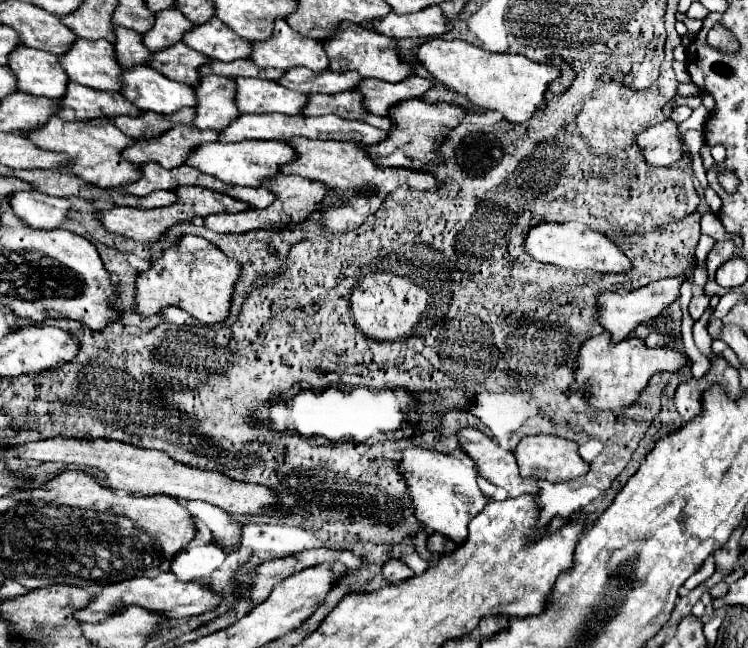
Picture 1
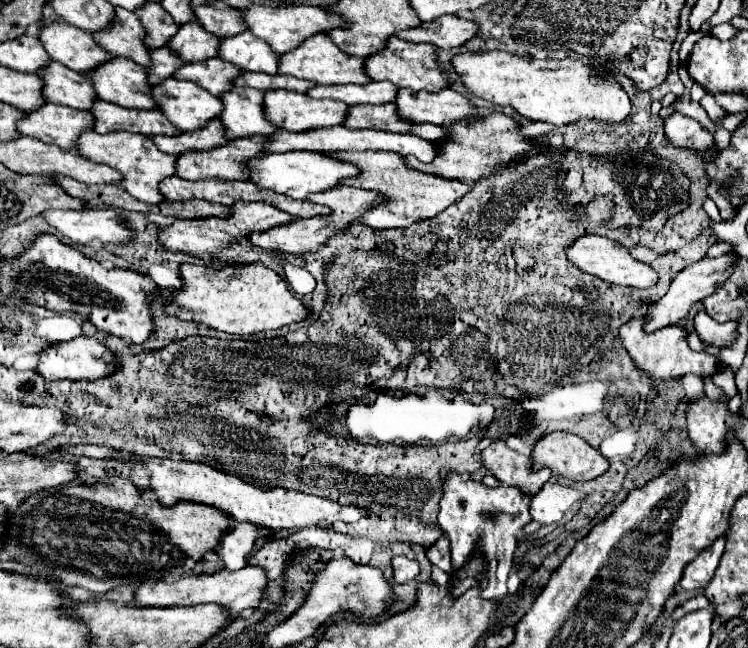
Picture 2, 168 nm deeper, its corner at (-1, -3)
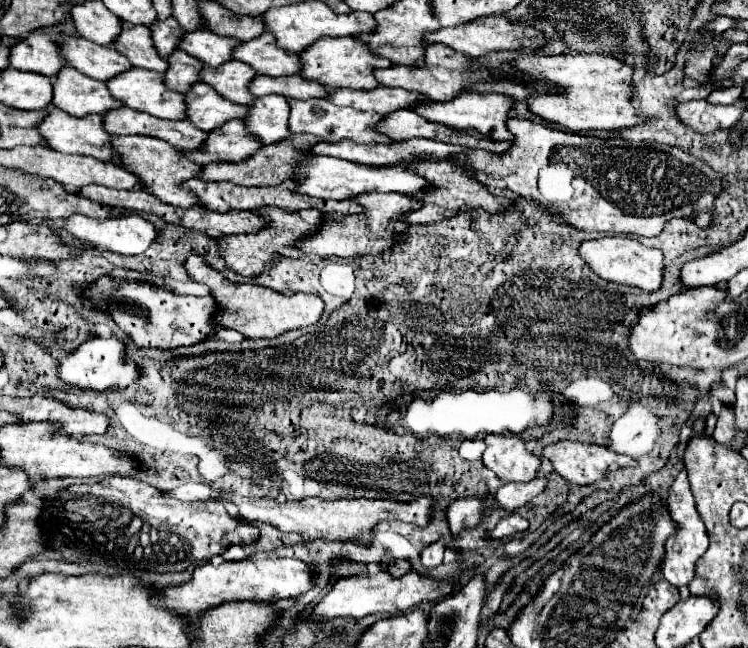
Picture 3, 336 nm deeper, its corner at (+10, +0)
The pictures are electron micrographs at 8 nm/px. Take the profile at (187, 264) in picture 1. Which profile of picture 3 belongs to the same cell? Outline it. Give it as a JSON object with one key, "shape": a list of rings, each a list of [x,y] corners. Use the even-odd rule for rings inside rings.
{"shape":[[[193,254],[185,264],[189,276],[195,282],[203,282],[213,290],[213,298],[225,308],[225,316],[221,316],[221,326],[241,332],[247,338],[277,338],[289,330],[297,330],[303,326],[315,324],[323,314],[323,300],[315,294],[293,294],[285,296],[275,290],[257,286],[257,284],[233,284],[221,272],[211,268],[203,256]]]}

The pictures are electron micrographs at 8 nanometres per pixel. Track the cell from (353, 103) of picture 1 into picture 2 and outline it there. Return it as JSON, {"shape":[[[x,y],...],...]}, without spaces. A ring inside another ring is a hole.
{"shape":[[[350,105],[346,111],[344,125],[348,129],[382,129],[392,133],[410,133],[412,123],[396,119],[396,107],[384,105]]]}

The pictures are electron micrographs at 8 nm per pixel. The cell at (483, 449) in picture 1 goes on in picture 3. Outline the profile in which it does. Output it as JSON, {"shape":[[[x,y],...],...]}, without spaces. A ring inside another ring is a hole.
{"shape":[[[485,436],[485,444],[487,448],[483,452],[483,464],[503,482],[529,482],[537,476],[541,460],[525,448],[525,442],[519,436]]]}

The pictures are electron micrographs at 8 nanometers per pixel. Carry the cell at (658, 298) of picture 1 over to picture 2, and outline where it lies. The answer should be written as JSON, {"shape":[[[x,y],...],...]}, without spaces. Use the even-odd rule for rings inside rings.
{"shape":[[[726,255],[722,257],[714,257],[714,259],[702,259],[686,269],[682,269],[670,283],[670,289],[668,293],[654,301],[654,303],[644,303],[640,309],[642,309],[642,319],[644,319],[644,331],[656,331],[656,329],[662,329],[662,327],[668,327],[668,325],[676,325],[680,319],[684,319],[690,311],[690,307],[704,299],[704,295],[710,295],[714,289],[716,289],[716,283],[722,283],[724,279],[728,279],[728,271],[732,271],[732,259],[728,259]]]}

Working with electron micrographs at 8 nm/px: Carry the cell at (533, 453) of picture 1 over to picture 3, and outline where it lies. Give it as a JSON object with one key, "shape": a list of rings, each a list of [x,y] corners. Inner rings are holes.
{"shape":[[[557,442],[543,450],[543,456],[551,460],[555,472],[571,484],[587,486],[605,478],[611,470],[631,468],[637,462],[629,456],[617,454],[605,446],[581,444],[581,442]]]}

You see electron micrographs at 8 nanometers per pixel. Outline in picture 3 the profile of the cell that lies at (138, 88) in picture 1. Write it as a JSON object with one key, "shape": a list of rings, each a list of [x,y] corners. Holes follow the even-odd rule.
{"shape":[[[197,82],[185,94],[185,100],[189,104],[187,120],[197,124],[197,128],[203,128],[205,132],[217,130],[225,122],[235,118],[245,120],[245,116],[249,114],[247,106],[225,100],[221,94],[215,92],[215,88],[209,88],[209,84],[205,82]]]}

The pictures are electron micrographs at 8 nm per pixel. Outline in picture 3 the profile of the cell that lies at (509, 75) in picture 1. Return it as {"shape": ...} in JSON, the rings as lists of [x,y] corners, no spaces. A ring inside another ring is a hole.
{"shape":[[[525,54],[517,60],[519,70],[551,80],[551,92],[535,92],[529,98],[529,108],[533,114],[561,124],[569,130],[591,130],[591,132],[615,132],[621,128],[633,128],[645,122],[645,116],[635,104],[635,68],[609,54],[561,54],[561,56],[541,56]]]}

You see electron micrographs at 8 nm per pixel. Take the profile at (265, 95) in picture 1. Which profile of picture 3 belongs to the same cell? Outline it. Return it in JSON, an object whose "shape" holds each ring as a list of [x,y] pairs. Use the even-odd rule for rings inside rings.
{"shape":[[[289,100],[291,104],[291,118],[289,118],[289,130],[293,134],[313,134],[313,136],[325,136],[331,142],[341,140],[353,140],[357,144],[391,144],[393,140],[387,134],[381,134],[377,124],[385,118],[377,112],[357,112],[353,108],[341,108],[331,104],[329,100]]]}

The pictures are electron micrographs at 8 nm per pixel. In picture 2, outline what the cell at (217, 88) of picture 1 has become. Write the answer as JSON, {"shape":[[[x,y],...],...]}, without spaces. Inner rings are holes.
{"shape":[[[234,87],[220,95],[224,105],[220,113],[220,121],[224,125],[226,139],[246,137],[246,135],[270,135],[278,127],[272,127],[260,111],[260,95],[262,91],[250,87]]]}

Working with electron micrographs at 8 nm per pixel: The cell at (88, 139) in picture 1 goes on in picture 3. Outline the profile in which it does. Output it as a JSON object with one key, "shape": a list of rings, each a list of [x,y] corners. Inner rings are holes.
{"shape":[[[113,136],[113,148],[117,148],[117,154],[121,156],[121,166],[129,168],[129,172],[137,172],[137,176],[145,180],[145,188],[161,202],[175,208],[201,206],[199,198],[193,192],[185,190],[181,184],[189,178],[197,178],[203,166],[191,162],[181,150],[173,148],[171,144],[159,138],[149,138],[149,136]]]}

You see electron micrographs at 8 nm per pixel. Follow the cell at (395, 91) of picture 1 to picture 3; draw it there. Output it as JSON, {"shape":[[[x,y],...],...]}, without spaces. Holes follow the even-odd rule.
{"shape":[[[467,92],[467,94],[461,94],[453,100],[449,100],[449,102],[425,104],[425,108],[415,108],[415,112],[425,116],[427,120],[441,122],[441,124],[451,126],[451,128],[473,128],[473,130],[489,136],[491,140],[513,140],[515,136],[507,128],[507,120],[511,118],[513,104],[515,104],[515,100],[511,96],[505,96],[505,94]]]}

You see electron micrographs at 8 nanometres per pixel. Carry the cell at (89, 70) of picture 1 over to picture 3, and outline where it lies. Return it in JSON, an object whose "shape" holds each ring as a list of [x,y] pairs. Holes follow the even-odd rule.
{"shape":[[[131,68],[131,72],[123,72],[123,76],[109,80],[107,86],[113,96],[121,98],[121,102],[133,110],[147,112],[163,120],[187,118],[185,96],[169,90],[161,72]]]}

